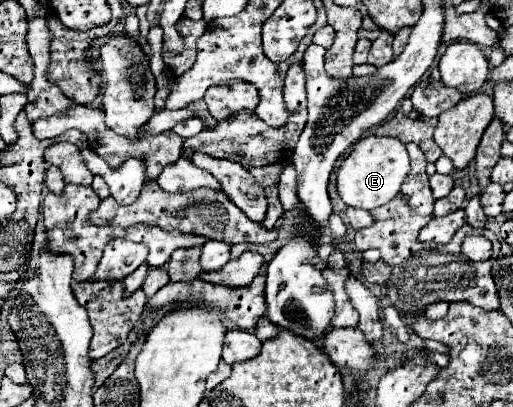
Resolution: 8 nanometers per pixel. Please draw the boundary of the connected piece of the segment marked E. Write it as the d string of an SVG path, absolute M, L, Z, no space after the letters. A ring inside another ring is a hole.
M372 134L362 138L354 146L354 150L346 156L346 160L340 164L338 194L352 208L374 210L382 204L388 204L398 194L408 172L410 172L410 158L408 158L406 146L398 138Z

